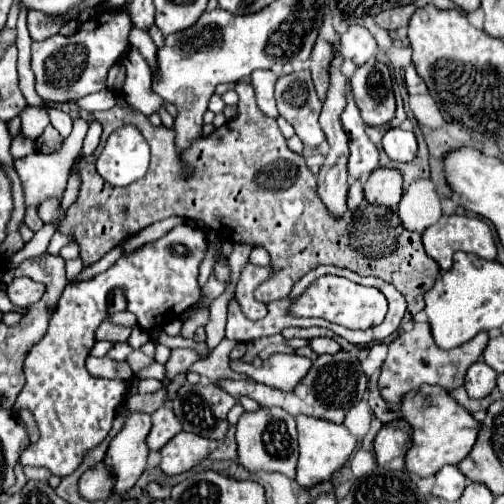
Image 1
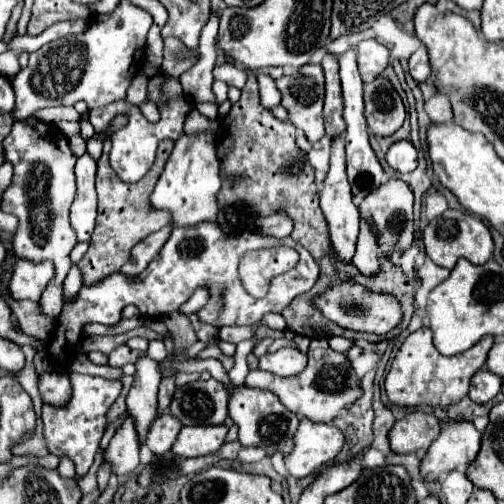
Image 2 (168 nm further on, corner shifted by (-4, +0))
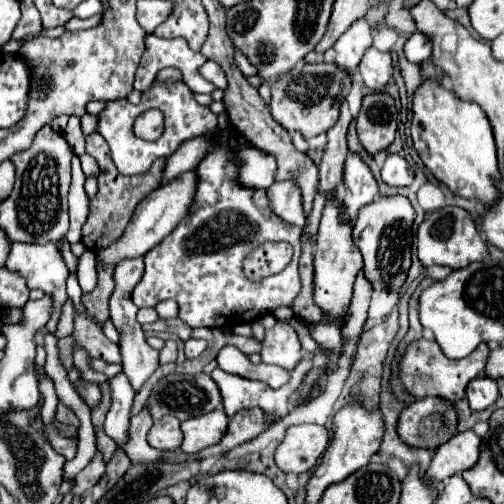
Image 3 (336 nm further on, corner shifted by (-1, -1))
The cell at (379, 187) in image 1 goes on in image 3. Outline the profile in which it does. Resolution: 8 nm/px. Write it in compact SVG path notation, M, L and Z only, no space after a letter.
M385 196L359 210L357 222L353 226L353 244L361 250L365 260L365 280L373 290L399 292L405 284L411 266L411 244L413 244L413 220L415 210L405 196Z

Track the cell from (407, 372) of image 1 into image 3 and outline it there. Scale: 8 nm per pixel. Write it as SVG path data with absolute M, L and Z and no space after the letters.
M417 340L407 348L407 354L401 360L401 382L405 386L405 390L409 394L413 394L415 398L427 398L427 396L441 396L447 400L461 400L465 398L465 388L467 384L483 374L485 362L489 356L489 346L487 344L479 344L469 356L461 358L461 360L451 360L447 356L443 356L443 350L439 348L437 342L431 340Z

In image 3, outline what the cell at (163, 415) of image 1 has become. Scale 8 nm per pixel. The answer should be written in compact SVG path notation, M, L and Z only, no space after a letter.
M165 416L157 420L147 436L149 444L157 450L177 450L183 442L183 432L179 428L179 420L175 416Z

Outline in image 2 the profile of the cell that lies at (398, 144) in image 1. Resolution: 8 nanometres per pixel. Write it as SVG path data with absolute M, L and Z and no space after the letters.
M402 139L402 141L396 141L396 143L390 145L390 149L386 153L386 161L392 169L398 169L398 171L406 173L406 171L416 169L418 153L408 139Z

